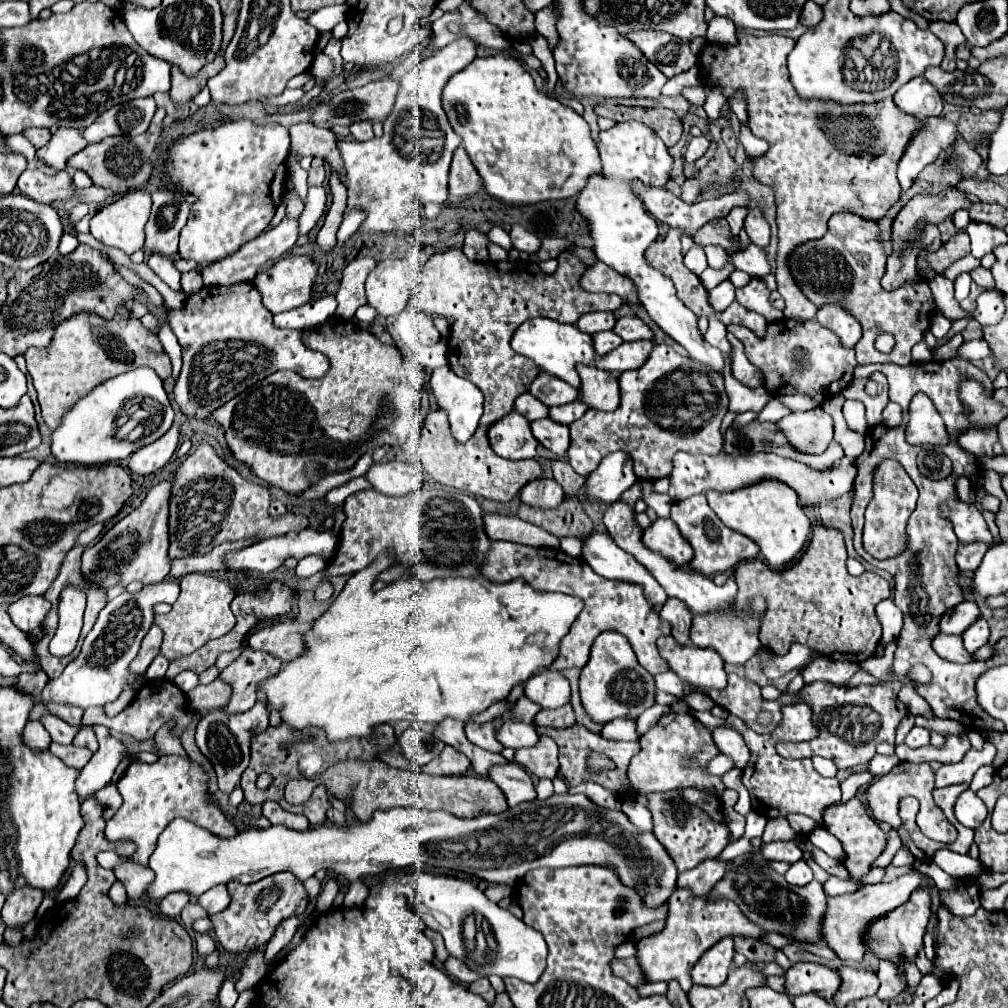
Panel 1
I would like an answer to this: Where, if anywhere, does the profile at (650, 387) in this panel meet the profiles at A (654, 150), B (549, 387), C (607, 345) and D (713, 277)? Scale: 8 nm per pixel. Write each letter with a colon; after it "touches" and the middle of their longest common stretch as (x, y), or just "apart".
A: touches (704, 364)
B: apart
C: apart
D: apart

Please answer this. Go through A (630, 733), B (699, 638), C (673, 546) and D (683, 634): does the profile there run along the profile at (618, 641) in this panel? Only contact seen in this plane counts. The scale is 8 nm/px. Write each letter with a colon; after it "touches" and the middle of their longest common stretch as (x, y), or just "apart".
A: touches (619, 717)
B: apart
C: apart
D: apart

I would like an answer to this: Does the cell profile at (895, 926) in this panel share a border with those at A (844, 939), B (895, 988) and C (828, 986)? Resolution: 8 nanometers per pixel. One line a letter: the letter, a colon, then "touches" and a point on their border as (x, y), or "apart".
A: touches (888, 914)
B: touches (892, 962)
C: apart

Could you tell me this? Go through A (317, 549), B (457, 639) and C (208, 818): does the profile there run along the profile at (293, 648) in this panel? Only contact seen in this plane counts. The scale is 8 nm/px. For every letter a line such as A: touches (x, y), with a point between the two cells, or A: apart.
A: apart
B: touches (305, 646)
C: apart

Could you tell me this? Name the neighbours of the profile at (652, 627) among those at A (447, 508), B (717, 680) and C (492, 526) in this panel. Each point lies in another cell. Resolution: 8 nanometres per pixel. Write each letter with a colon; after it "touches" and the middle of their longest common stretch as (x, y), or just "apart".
A: touches (484, 556)
B: touches (659, 652)
C: touches (524, 545)

